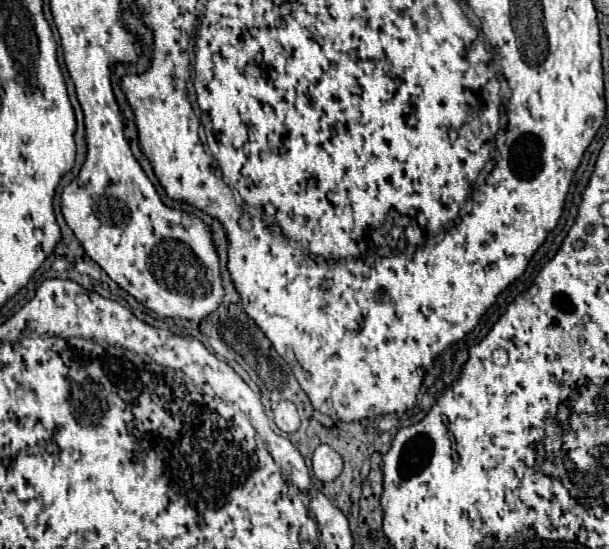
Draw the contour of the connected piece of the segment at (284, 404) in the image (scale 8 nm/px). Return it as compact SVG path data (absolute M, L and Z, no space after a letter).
M279 401L275 409L275 425L285 433L293 433L299 429L299 415L291 401Z

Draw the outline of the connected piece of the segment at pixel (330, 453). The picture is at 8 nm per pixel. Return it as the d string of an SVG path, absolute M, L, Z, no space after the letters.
M319 445L313 453L313 465L311 467L313 467L313 475L319 481L333 481L339 477L341 469L343 469L343 459L329 445Z

